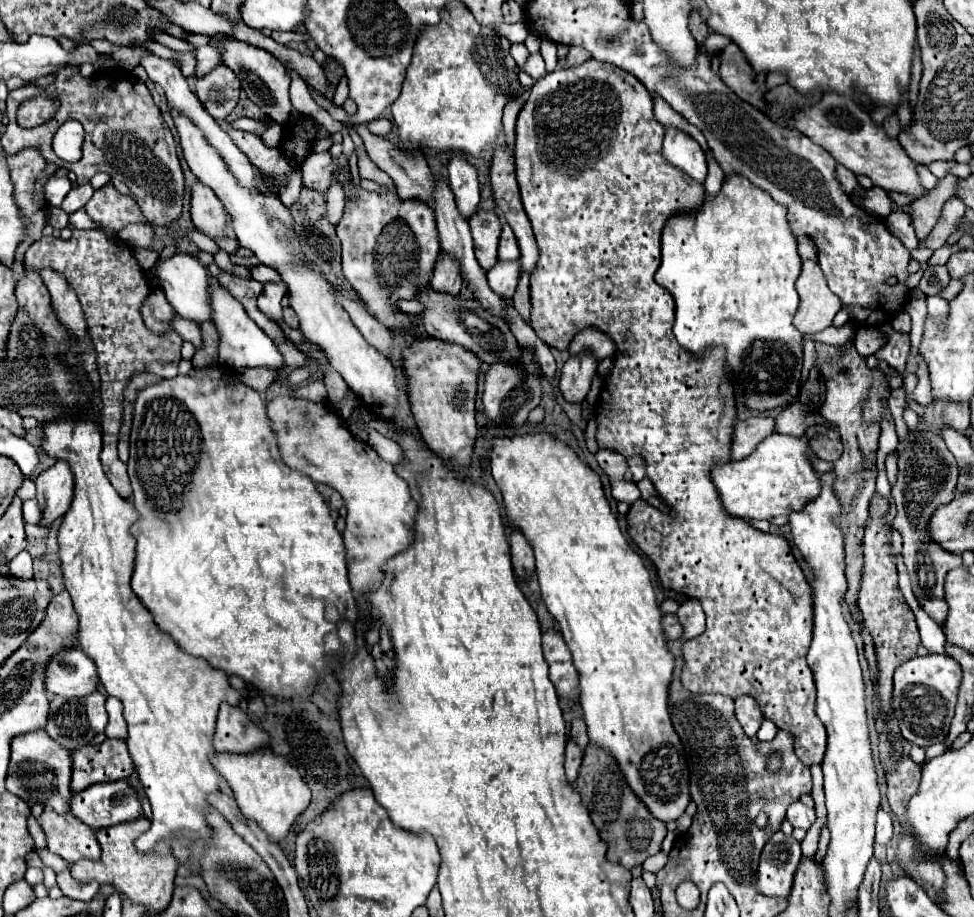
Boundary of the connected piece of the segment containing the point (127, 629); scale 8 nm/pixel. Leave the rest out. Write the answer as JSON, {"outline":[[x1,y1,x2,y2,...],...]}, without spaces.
{"outline":[[44,269,40,275,50,291,58,319,78,339,78,345,66,355,66,363,78,365,86,371,96,391,96,407,88,421,48,423,44,425,42,443,48,455,70,463,76,481,74,499,60,525,58,543,64,585,80,617,78,643,84,653,94,659,106,693,120,699,124,705,128,751,136,765,140,785,152,805,152,827,134,841,136,851,154,853,158,843,172,843,176,841,176,833,192,831,196,833,196,839,190,841,190,859,178,863,176,873,180,877,200,875,200,855,212,841,212,827,208,825,206,815,214,809,212,803,208,803,208,797,220,793,220,783,224,781,210,763,210,755,216,753,212,747,216,715,222,701,238,705,240,695,228,685,228,675,224,675,224,671,212,669,204,659,180,651,178,643,158,629,152,613,130,589,136,547,130,527,138,515,134,505,120,497,112,483,108,483,100,465,103,445,98,425,98,411,102,407,98,397,100,376,96,373,94,355,80,355,92,353,82,307,76,293,60,273]]}

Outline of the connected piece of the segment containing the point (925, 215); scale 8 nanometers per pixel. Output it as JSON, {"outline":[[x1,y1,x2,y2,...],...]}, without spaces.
{"outline":[[948,173,944,179,938,181,936,189,932,189,926,197,922,197,918,201,912,201,908,205,910,207,910,221,912,221,914,229,916,229,916,235,918,235,920,243,932,231,932,227,936,225,946,199,954,195,956,183,958,183,958,177]]}

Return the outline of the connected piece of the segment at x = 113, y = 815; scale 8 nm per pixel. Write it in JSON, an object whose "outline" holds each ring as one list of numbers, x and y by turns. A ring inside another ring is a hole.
{"outline":[[126,781,96,783,78,795,72,795,72,815,88,827,102,829,142,817,142,803,138,791]]}

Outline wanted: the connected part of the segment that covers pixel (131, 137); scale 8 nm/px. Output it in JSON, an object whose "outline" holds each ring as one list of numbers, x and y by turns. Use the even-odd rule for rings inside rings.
{"outline":[[64,67,56,73,56,81,42,89,34,85,24,85,16,91,8,93,8,127,2,135,2,147,6,153,18,153,24,147,40,147,46,161,52,161,58,167,68,169,68,163,58,159,52,151,52,137,60,123,66,119,76,119,84,125,84,155,80,161,70,163,70,171,76,173,78,185,88,183,98,171,104,171,112,177,112,185,124,193,132,195,138,203,140,211,148,219,148,223,164,225,174,223,182,215,184,203,184,171,178,161,174,137,160,113,154,105,152,95,146,85,142,85,130,71,124,69,110,69,94,73,92,77,80,77,78,67],[48,95,50,99,58,101,58,109,48,119,32,129,24,129,16,123,18,107,32,97]]}

